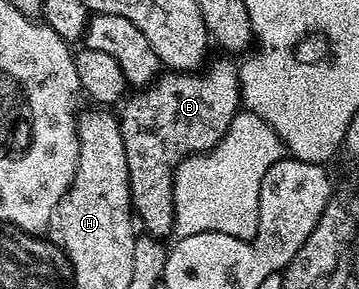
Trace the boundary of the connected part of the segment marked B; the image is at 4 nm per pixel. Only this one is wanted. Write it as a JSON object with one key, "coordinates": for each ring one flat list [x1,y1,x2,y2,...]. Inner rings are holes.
{"coordinates":[[214,60,203,70,165,71,148,87,133,91,119,109,132,210,142,228,144,223,143,231,153,237,164,238,173,231,172,178,176,167,188,156,205,153,215,147,227,134,236,113,241,111,239,67,228,60]]}

